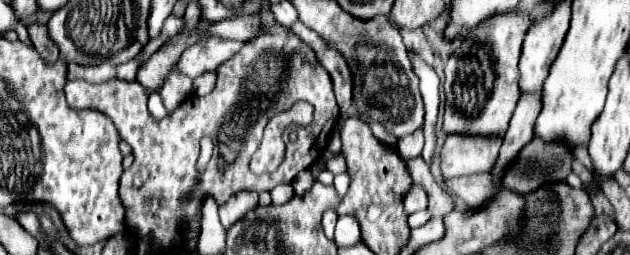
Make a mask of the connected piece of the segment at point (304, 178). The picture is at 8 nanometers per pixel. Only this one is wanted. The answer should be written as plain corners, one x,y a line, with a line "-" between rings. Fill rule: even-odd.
310,169
301,171
292,182
294,192
297,195
304,195
314,183

